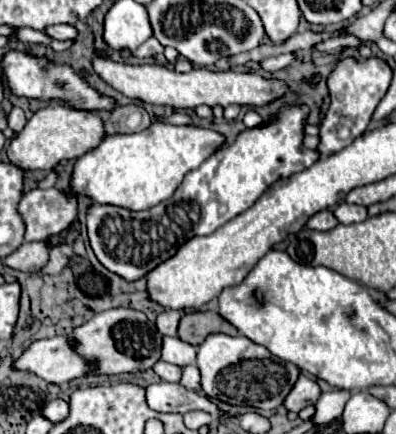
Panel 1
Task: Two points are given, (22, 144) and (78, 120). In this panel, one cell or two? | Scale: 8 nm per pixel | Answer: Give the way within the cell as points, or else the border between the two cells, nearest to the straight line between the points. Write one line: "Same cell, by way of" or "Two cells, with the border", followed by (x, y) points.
Same cell, by way of (50, 126)

